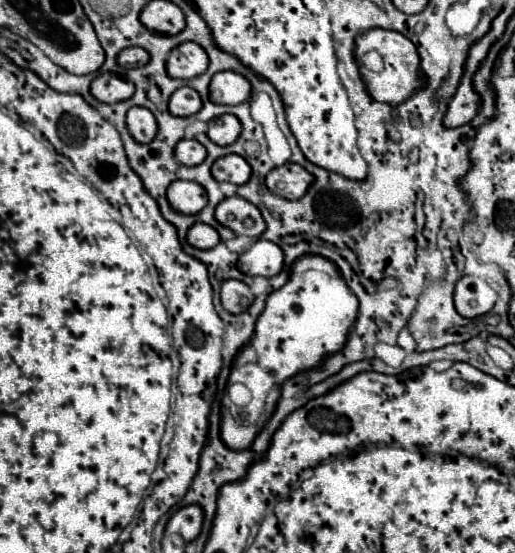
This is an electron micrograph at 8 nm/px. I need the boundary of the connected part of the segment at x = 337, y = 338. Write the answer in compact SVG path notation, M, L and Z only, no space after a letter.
M305 271L305 273L291 273L287 283L281 289L275 289L267 301L265 309L255 323L255 333L251 345L257 351L255 365L263 373L243 373L245 369L235 369L229 375L231 383L243 383L251 389L253 399L247 407L233 407L233 415L237 417L239 411L249 415L247 423L255 423L265 407L267 393L273 385L281 385L285 379L293 377L299 371L313 369L321 359L339 351L347 341L347 333L357 319L359 301L347 287L343 277L331 277L323 271Z

